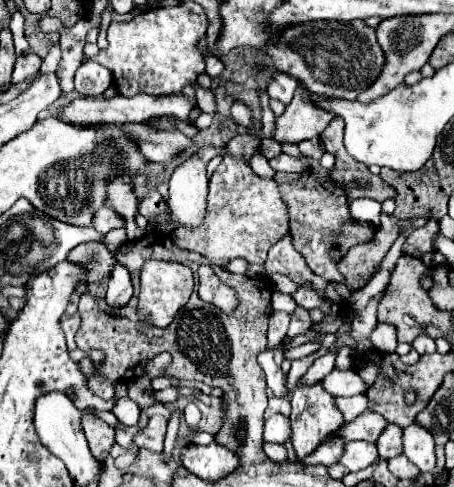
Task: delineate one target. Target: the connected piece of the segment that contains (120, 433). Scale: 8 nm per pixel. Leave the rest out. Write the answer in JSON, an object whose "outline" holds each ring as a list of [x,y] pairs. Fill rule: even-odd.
{"outline":[[[141,414],[141,418],[139,418],[139,422],[135,424],[135,426],[121,426],[121,428],[117,428],[117,444],[119,446],[123,446],[123,448],[127,448],[127,450],[137,450],[137,446],[135,446],[135,442],[133,442],[133,436],[137,434],[137,432],[141,432],[141,428],[145,428],[145,424],[147,424],[147,416],[145,414]]]}

